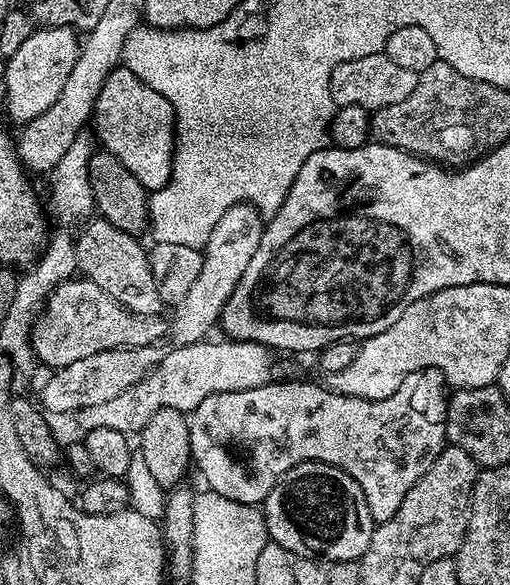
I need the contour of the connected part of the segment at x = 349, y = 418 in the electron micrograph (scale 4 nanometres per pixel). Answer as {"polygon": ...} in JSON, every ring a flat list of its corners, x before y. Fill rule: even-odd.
{"polygon":[[419,369,410,375,406,375,406,379,402,379,402,387,398,387,398,391,394,391,394,395,390,395,386,399,378,399,377,401,362,399,361,397,351,397,348,393,337,393,331,387,323,389,322,386,315,385,312,381,284,381,281,385,276,384,269,383,257,389,247,389,246,391,215,393,206,399,202,399,202,403,198,403,198,407,192,410,188,423,192,459,195,468,197,470,200,468,200,473,204,476,205,483,208,484,205,486,211,492,243,505,259,506,268,498,272,488,280,482,280,478,286,475,286,471,290,471,303,461,321,461,346,471,346,475,350,475,354,479,354,483,358,483,358,487,362,487,362,495,366,495,366,507,370,507,372,520,379,523,390,519,390,515,394,515,394,511,398,511,402,499,406,499,406,491,410,491,410,487,414,487,414,483,418,483,418,479,422,479,422,475,426,475,430,463,434,463,434,459,438,459,438,455,444,450,450,389,445,382,442,371,437,369]]}

